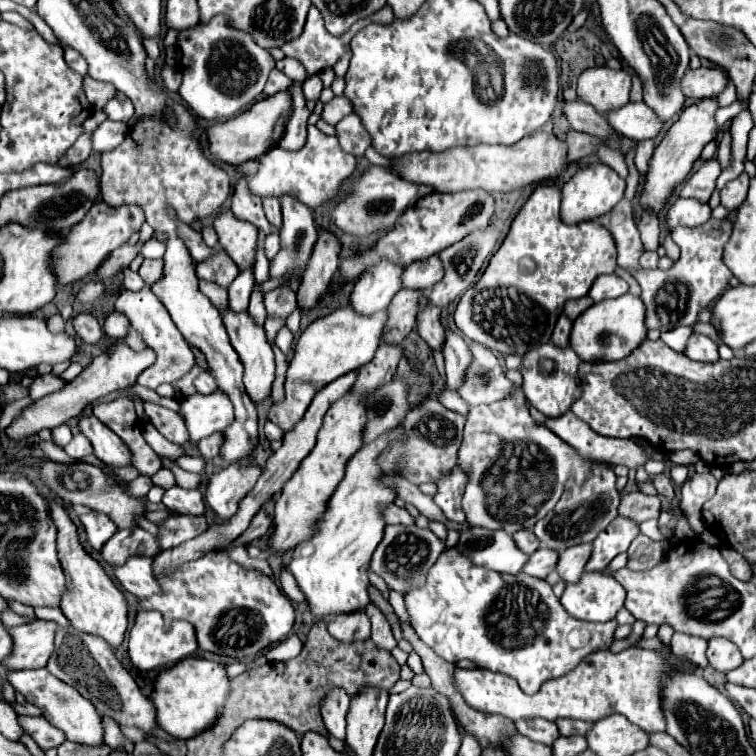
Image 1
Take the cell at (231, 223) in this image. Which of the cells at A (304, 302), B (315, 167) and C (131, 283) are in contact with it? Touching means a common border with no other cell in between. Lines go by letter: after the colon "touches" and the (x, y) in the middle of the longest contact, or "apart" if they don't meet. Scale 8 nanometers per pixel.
A: apart
B: apart
C: apart

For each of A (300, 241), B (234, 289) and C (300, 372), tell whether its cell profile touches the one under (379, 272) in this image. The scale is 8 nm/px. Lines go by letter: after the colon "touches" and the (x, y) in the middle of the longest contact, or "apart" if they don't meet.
A: apart
B: apart
C: touches (364, 314)

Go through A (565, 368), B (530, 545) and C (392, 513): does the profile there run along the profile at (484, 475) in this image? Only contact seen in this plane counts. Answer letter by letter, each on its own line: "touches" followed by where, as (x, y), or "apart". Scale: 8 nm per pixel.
A: touches (522, 387)
B: touches (521, 529)
C: apart

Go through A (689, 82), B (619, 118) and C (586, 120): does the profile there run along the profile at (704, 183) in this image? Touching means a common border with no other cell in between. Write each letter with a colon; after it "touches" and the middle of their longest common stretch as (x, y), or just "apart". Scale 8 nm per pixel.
A: apart
B: apart
C: apart

